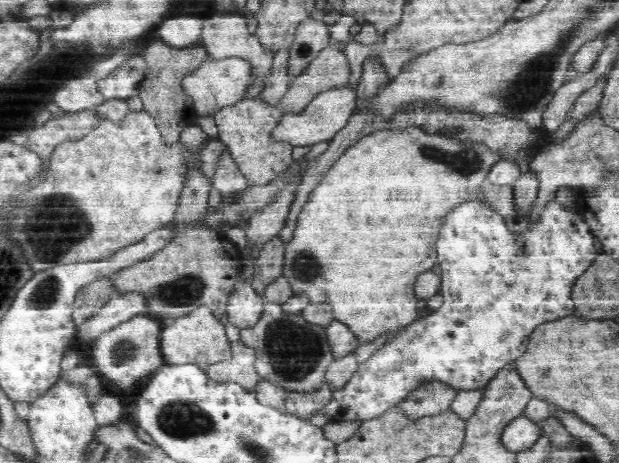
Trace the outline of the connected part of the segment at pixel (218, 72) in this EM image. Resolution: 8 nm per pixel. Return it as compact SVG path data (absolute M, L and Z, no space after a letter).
M208 57L191 75L183 79L183 89L193 96L193 104L201 118L214 118L217 112L225 106L233 105L248 94L249 87L255 79L253 62L242 57L232 57L216 60Z

